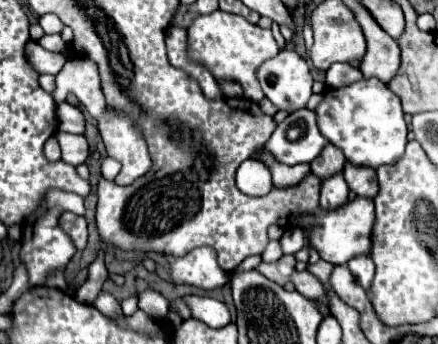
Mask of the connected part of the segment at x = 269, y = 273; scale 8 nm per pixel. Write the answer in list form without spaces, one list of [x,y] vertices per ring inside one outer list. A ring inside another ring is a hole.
[[[281,256],[277,262],[273,264],[267,264],[267,262],[261,262],[257,266],[257,270],[267,276],[269,280],[277,282],[279,286],[285,286],[287,282],[293,282],[291,280],[291,274],[295,272],[295,258],[293,256]]]

